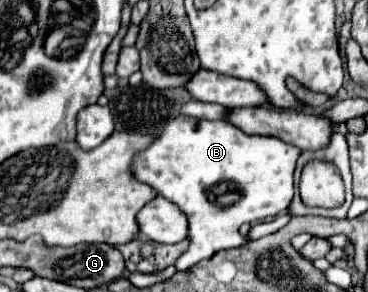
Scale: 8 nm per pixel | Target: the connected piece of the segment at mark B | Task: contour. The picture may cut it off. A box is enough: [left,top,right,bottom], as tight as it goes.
[130,117,300,271]

